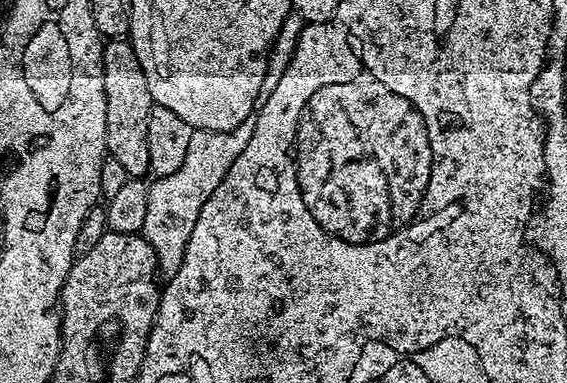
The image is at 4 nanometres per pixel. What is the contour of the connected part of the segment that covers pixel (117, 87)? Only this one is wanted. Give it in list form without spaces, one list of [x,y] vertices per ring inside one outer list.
[[[127,38],[108,39],[103,44],[102,89],[106,93],[106,137],[104,145],[107,158],[118,161],[130,177],[144,177],[149,174],[150,153],[146,153],[146,117],[154,106],[146,89],[146,79],[134,57],[134,49]]]

